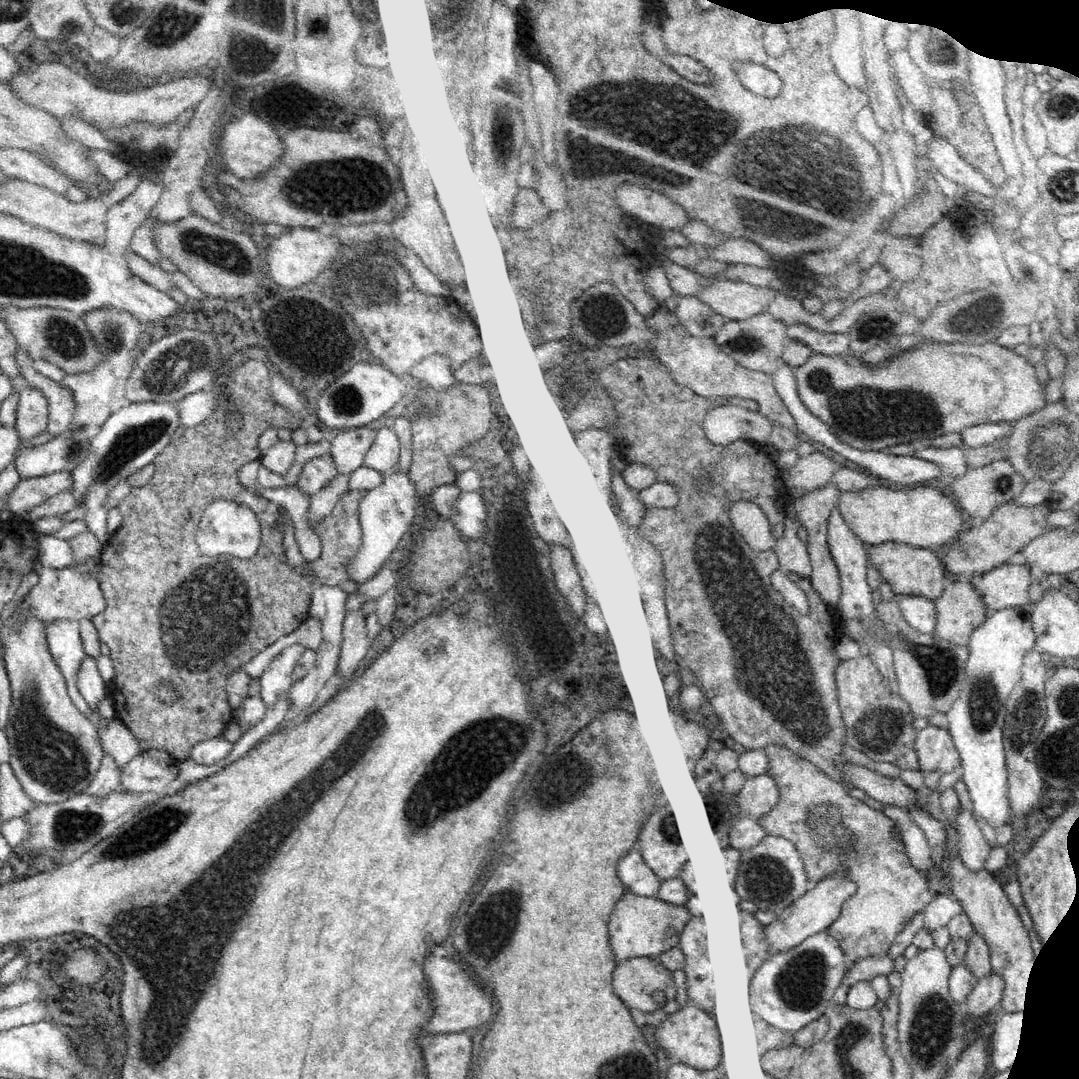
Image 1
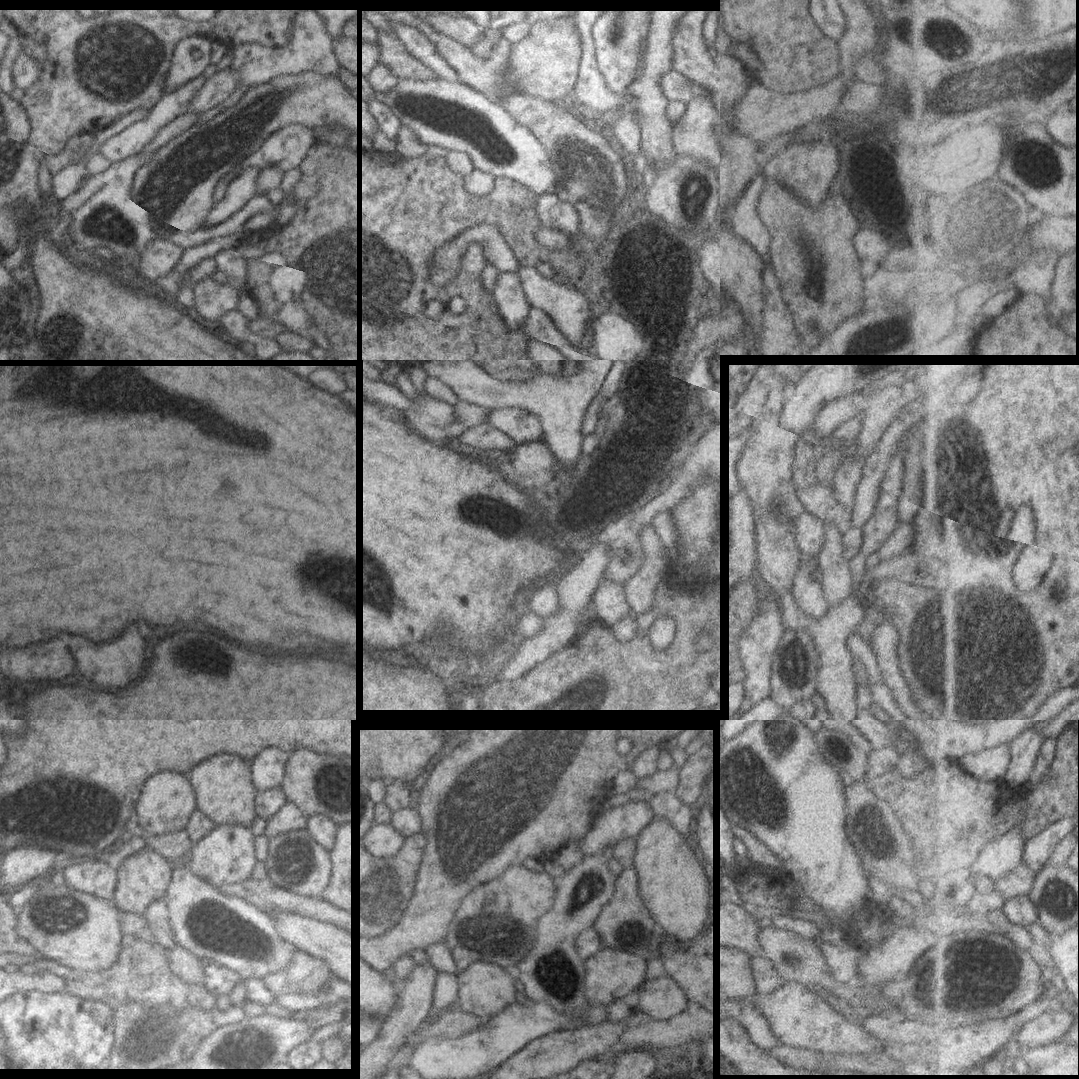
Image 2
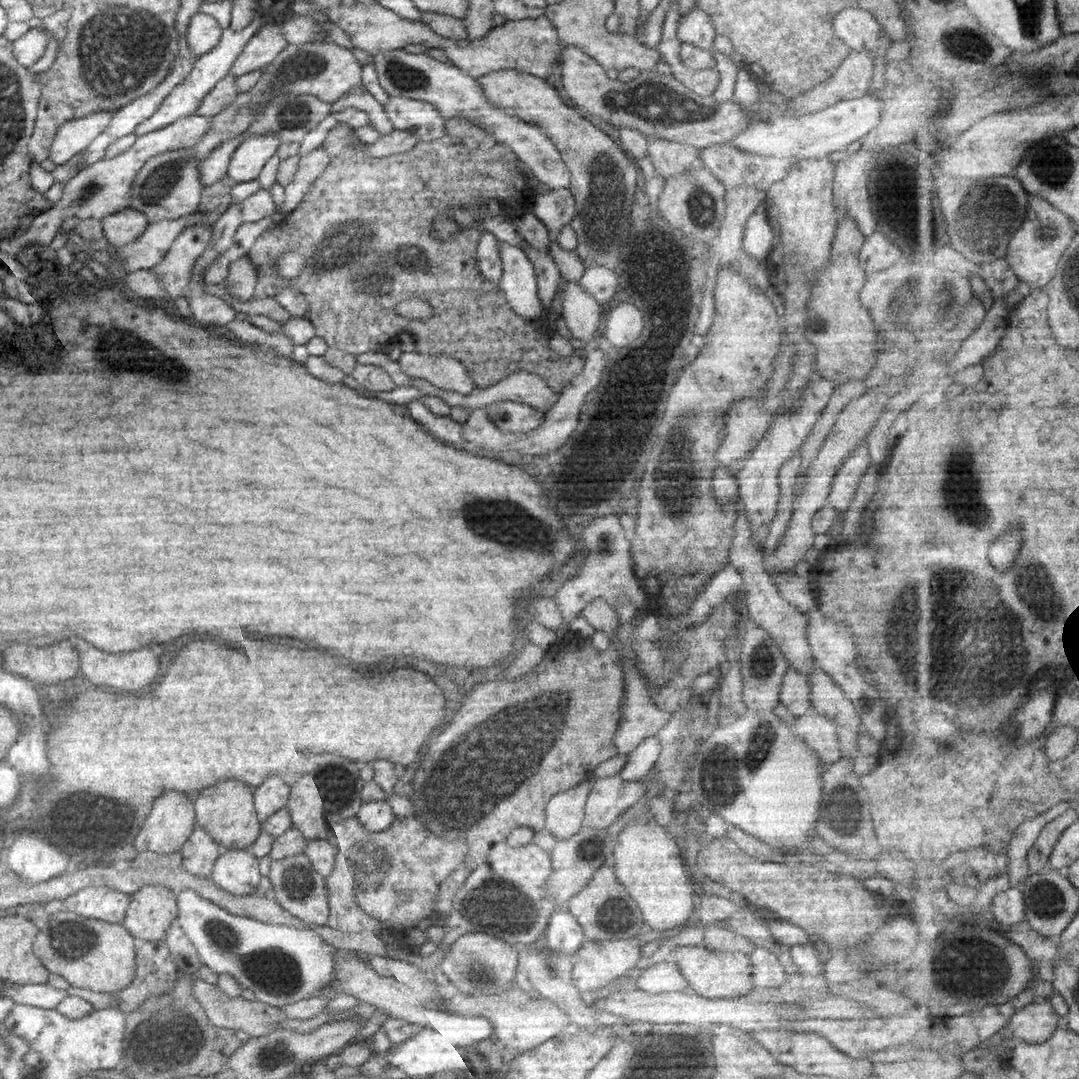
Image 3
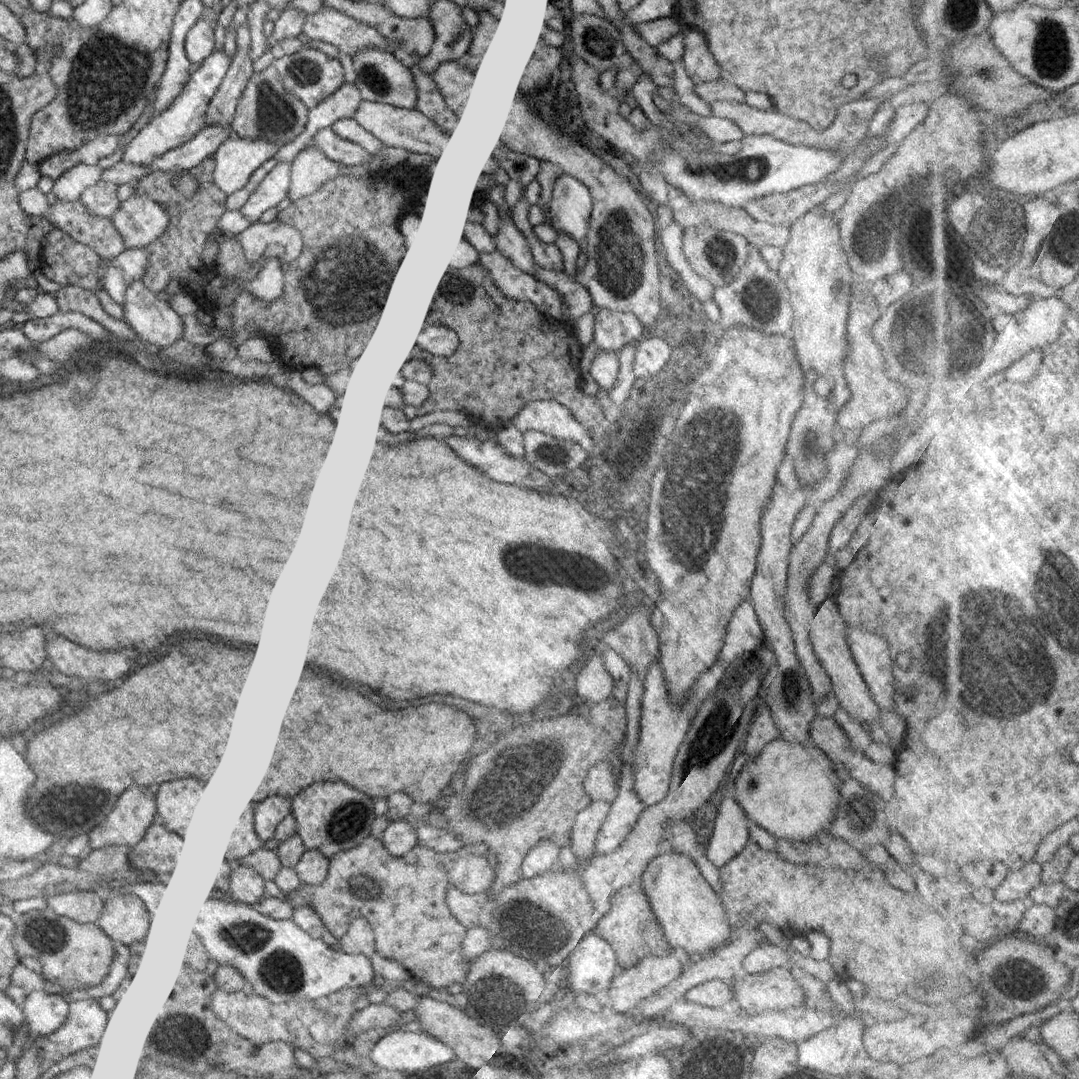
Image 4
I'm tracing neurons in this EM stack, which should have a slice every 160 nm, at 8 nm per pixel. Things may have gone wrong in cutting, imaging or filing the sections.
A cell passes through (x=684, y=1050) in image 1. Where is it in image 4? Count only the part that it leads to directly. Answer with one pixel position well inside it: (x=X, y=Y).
(x=125, y=918)

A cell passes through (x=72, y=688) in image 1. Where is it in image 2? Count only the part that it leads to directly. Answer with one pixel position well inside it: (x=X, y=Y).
(x=286, y=149)

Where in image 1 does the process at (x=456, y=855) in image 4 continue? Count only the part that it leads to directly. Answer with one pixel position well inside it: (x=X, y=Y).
(x=831, y=829)

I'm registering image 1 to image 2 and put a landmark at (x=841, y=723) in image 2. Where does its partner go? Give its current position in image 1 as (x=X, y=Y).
(x=840, y=323)

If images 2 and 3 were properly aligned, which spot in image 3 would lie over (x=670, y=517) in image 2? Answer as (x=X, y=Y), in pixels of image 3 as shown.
(x=651, y=512)

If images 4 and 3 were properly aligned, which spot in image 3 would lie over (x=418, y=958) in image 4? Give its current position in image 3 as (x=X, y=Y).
(x=405, y=932)

